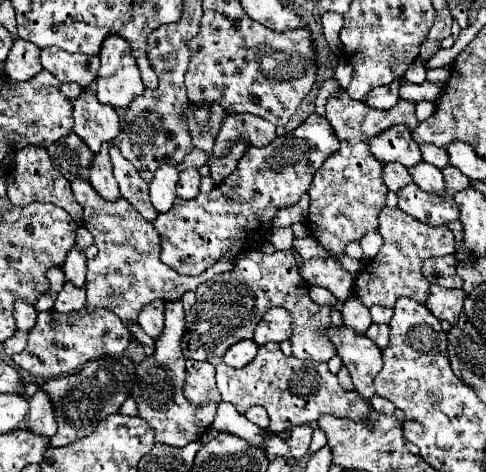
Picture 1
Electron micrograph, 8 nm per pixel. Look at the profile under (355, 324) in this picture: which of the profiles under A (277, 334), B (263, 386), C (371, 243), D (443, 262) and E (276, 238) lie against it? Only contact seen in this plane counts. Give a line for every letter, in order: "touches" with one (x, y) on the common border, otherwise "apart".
A: apart
B: apart
C: apart
D: apart
E: apart

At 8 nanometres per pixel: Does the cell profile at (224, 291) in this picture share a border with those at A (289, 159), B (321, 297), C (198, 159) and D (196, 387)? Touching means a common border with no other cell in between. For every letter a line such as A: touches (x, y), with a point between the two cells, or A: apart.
A: touches (245, 253)
B: touches (314, 301)
C: apart
D: touches (196, 360)

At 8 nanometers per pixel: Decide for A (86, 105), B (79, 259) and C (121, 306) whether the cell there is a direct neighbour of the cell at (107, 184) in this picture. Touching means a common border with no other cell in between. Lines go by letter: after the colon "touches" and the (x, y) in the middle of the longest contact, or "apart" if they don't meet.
A: touches (100, 146)
B: apart
C: touches (100, 194)

